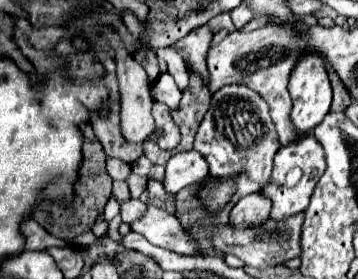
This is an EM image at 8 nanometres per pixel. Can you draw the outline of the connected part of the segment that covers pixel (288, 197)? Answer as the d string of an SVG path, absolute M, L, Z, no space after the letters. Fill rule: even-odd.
M312 134L306 136L304 140L298 140L298 142L292 142L288 146L280 148L278 154L274 156L274 168L272 168L270 184L264 184L260 190L262 196L268 196L272 200L270 218L282 220L282 218L288 218L288 216L302 212L308 206L308 196L312 194L312 188L316 186L316 182L324 174L324 168L326 168L324 148L316 140L316 136L312 136Z

